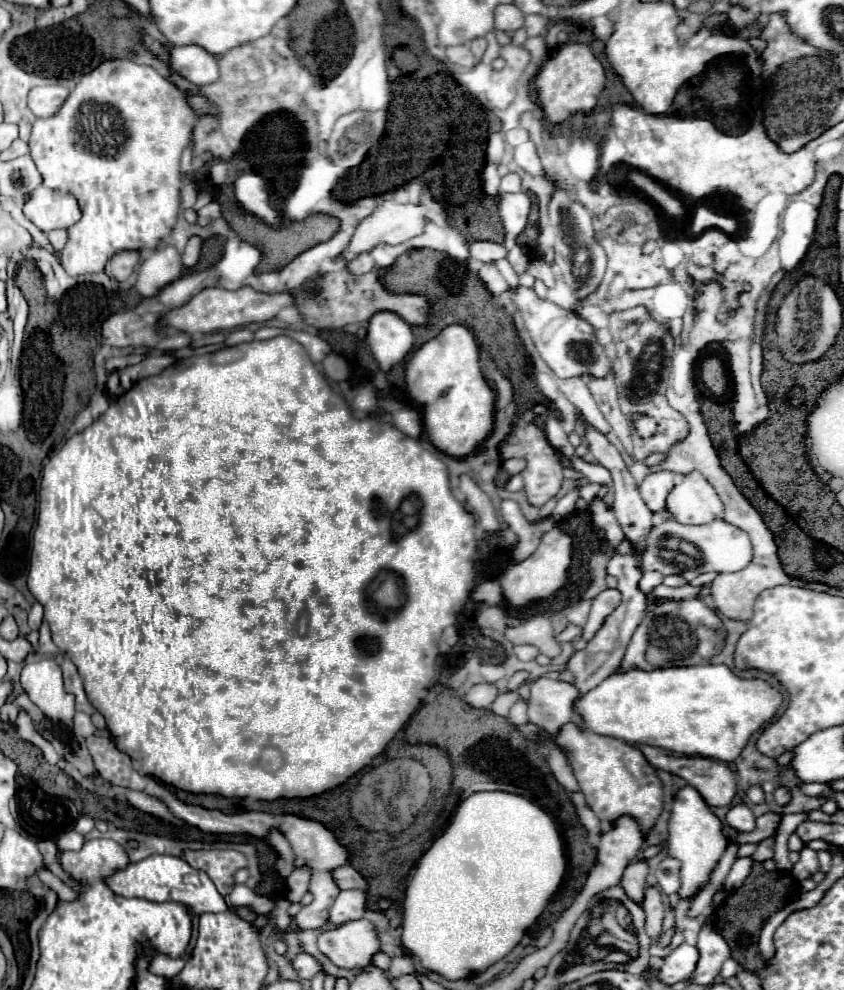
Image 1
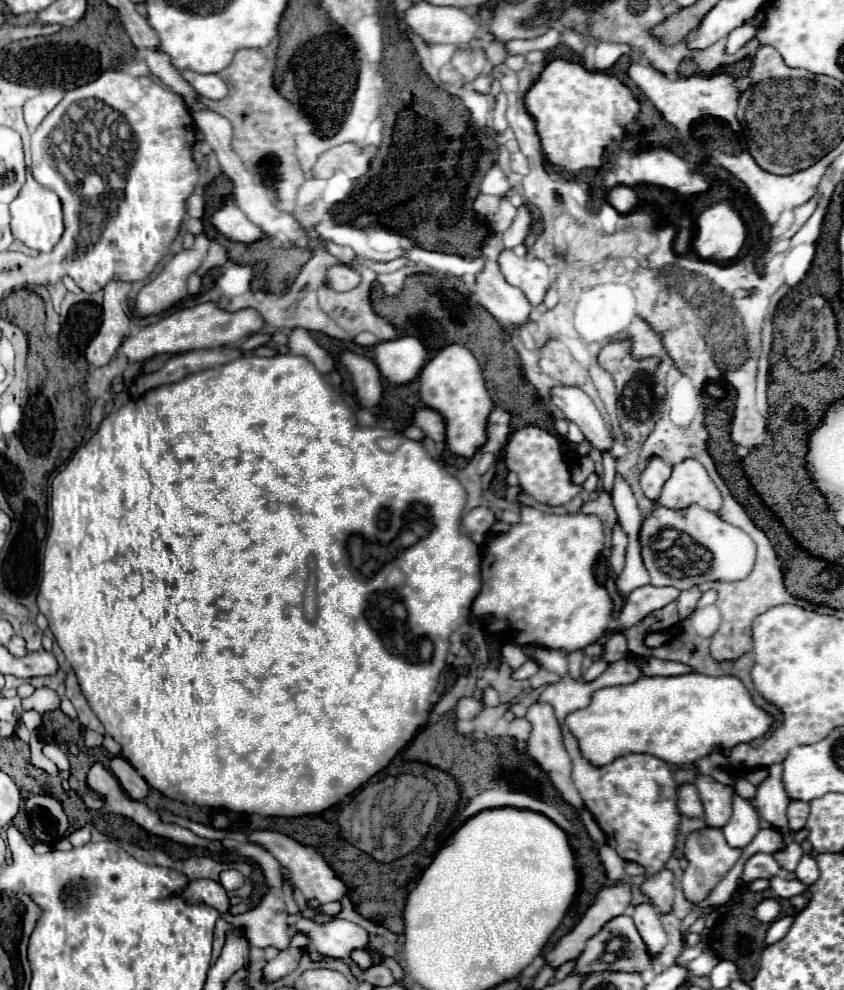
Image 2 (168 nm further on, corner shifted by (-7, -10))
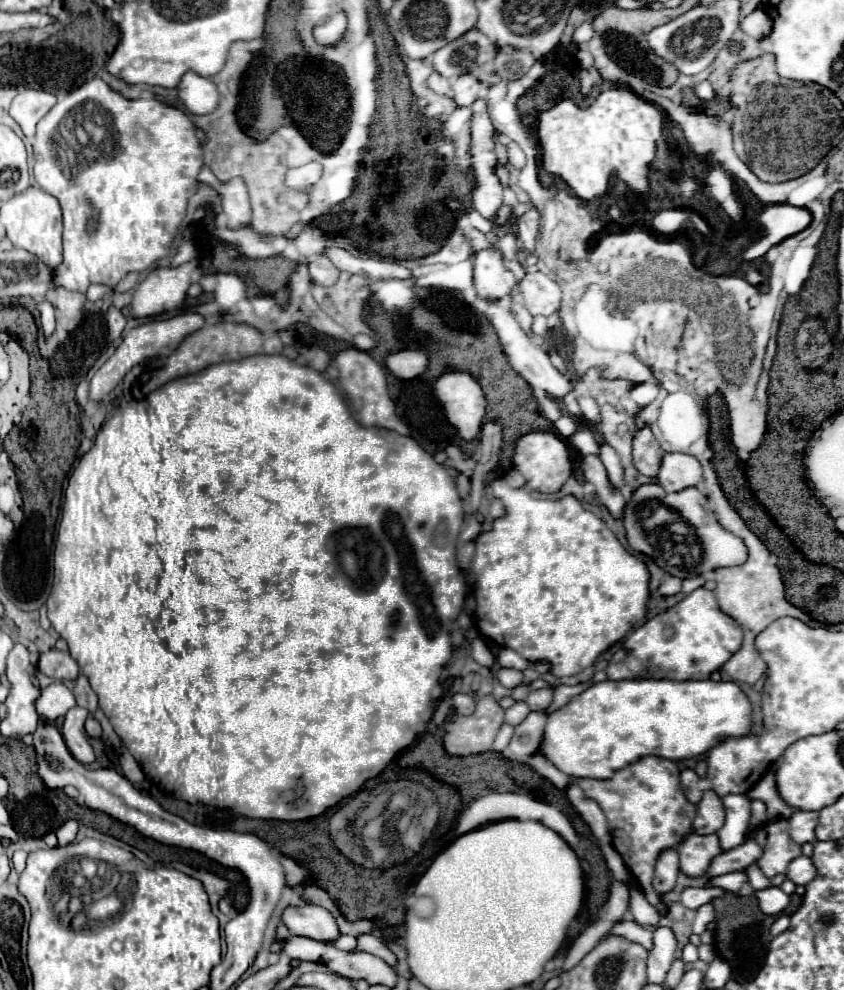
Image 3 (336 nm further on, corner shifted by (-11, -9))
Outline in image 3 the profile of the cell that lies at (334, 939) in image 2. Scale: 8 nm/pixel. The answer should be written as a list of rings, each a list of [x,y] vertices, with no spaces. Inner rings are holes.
[[[311,903],[303,907],[289,907],[283,913],[283,923],[289,927],[291,935],[315,941],[337,941],[341,937],[335,917],[327,909]]]

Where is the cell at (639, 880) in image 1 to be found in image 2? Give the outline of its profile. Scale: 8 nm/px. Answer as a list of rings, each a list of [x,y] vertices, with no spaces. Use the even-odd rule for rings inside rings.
[[[641,904],[641,906],[633,908],[631,918],[633,918],[633,922],[635,922],[645,946],[647,946],[647,954],[655,960],[667,944],[667,934],[661,926],[657,910],[649,904]]]

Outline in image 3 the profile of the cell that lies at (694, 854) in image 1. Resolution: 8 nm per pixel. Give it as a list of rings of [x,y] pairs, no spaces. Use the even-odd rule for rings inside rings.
[[[685,769],[681,773],[681,787],[685,791],[685,797],[691,801],[691,803],[699,803],[701,801],[701,795],[703,791],[699,789],[699,777],[693,769]]]

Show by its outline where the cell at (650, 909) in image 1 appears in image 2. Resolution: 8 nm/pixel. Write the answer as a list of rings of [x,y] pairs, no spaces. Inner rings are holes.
[[[661,870],[657,876],[643,880],[639,886],[643,894],[659,908],[661,914],[667,914],[673,906],[673,872],[671,870]]]

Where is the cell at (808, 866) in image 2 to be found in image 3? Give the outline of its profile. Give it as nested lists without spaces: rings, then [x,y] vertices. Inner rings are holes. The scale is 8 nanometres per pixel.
[[[805,855],[791,861],[791,865],[787,869],[787,879],[791,879],[795,885],[807,885],[815,875],[817,875],[817,869],[815,869],[813,861]]]

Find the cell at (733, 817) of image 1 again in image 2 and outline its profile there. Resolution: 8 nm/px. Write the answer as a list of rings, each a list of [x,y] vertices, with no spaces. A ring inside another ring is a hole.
[[[735,794],[731,820],[721,828],[731,848],[745,848],[759,832],[759,816],[749,800]]]

